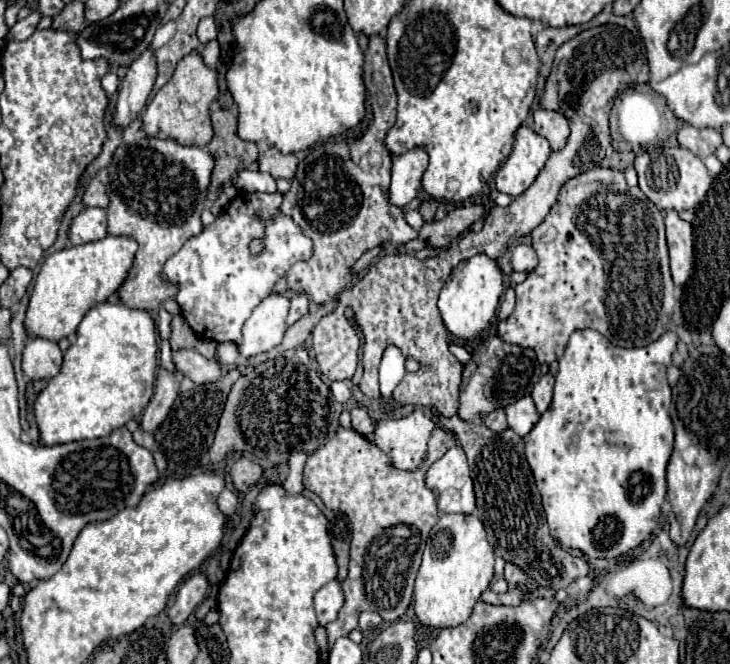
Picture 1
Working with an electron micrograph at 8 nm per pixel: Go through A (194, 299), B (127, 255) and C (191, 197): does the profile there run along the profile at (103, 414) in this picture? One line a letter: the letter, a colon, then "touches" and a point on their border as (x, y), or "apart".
A: apart
B: touches (87, 312)
C: touches (131, 307)

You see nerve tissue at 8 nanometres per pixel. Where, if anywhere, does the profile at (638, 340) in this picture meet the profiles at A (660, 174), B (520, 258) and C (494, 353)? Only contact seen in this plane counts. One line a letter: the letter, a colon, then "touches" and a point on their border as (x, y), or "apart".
A: touches (648, 199)
B: touches (537, 258)
C: touches (520, 346)

